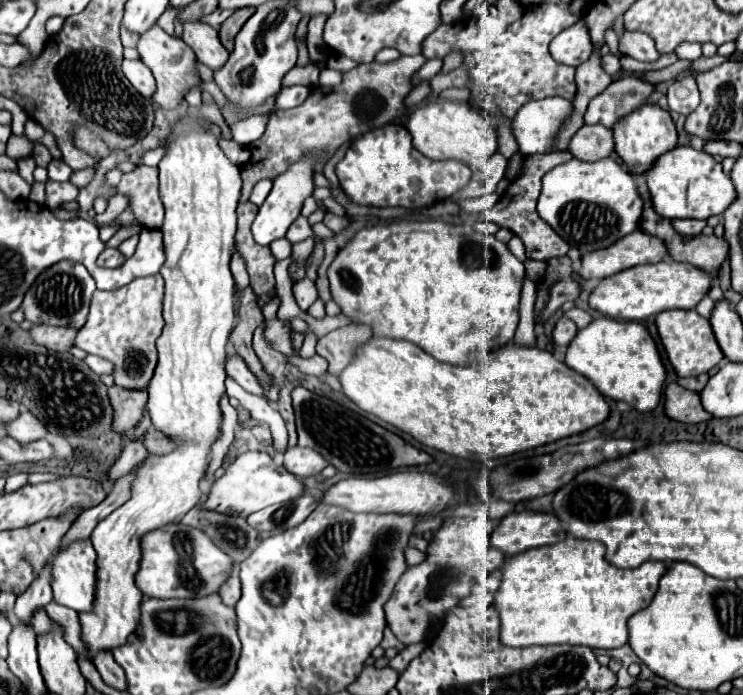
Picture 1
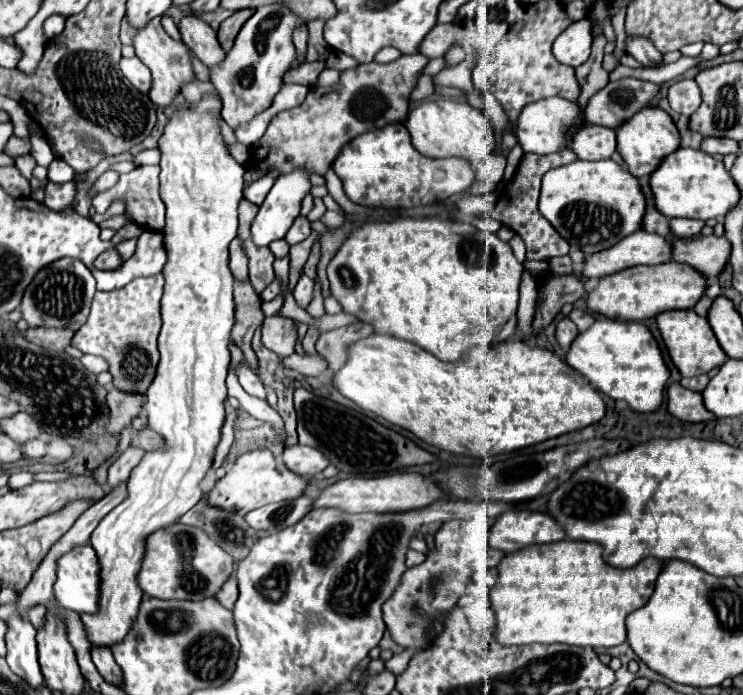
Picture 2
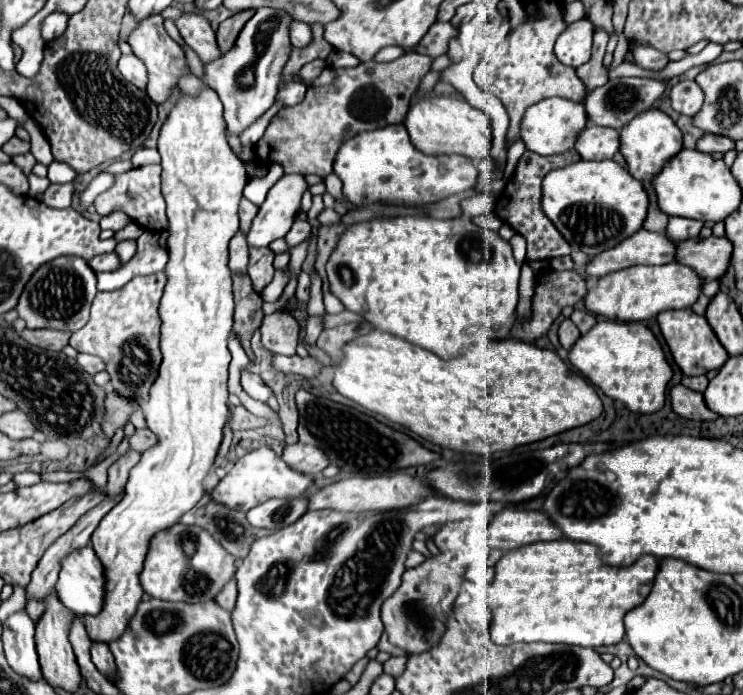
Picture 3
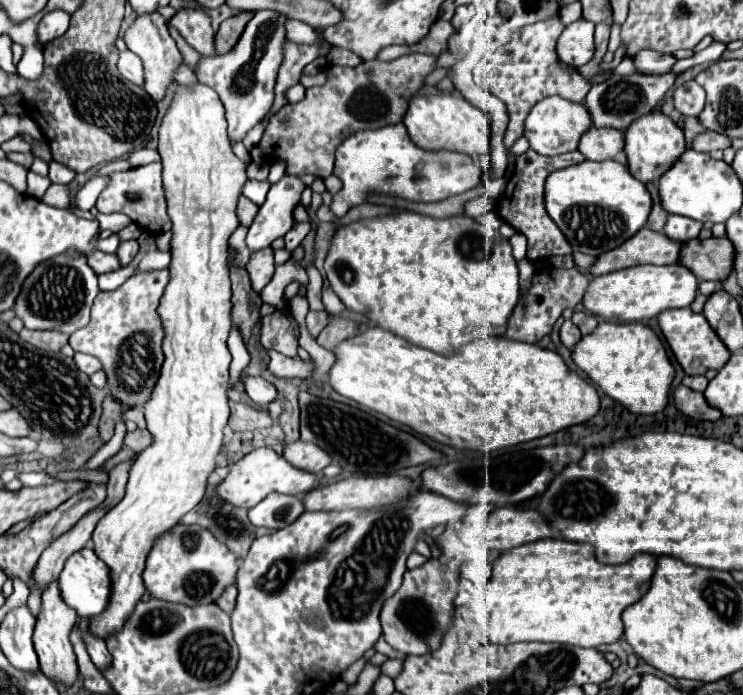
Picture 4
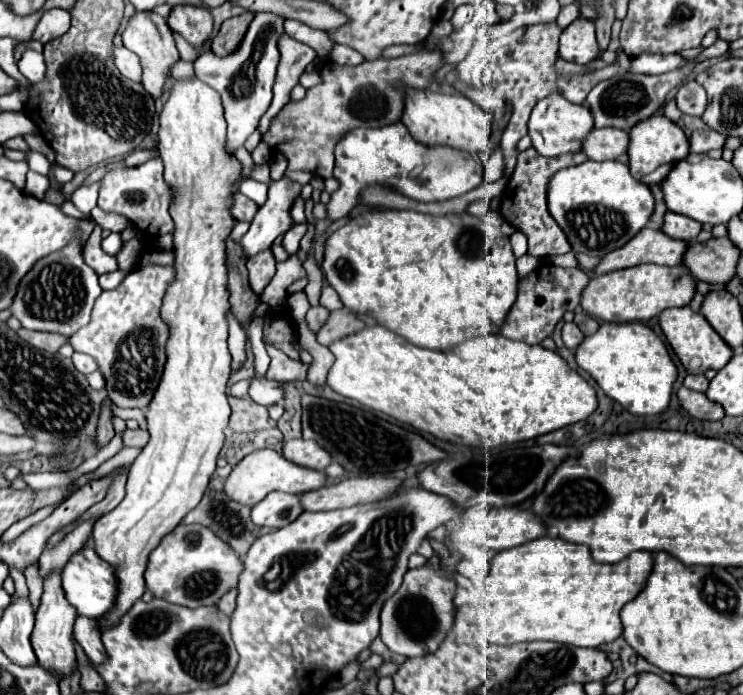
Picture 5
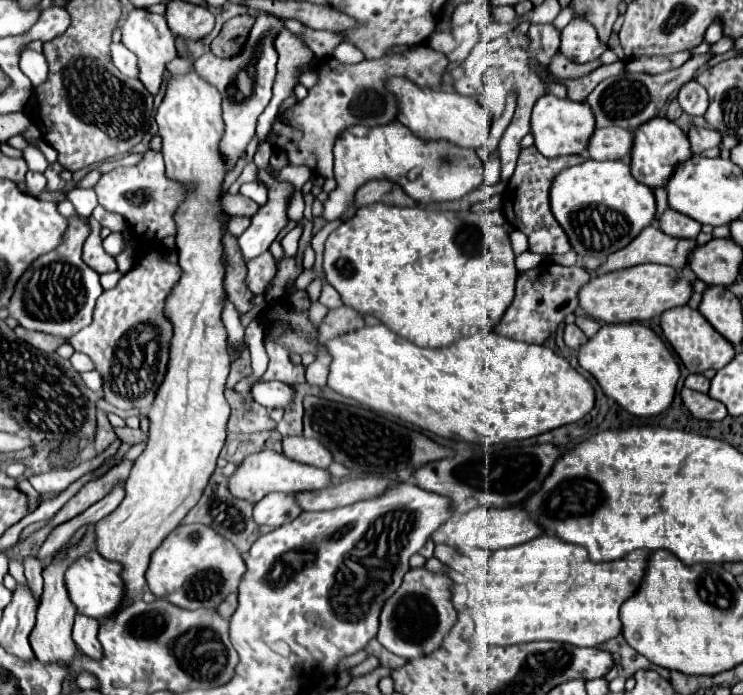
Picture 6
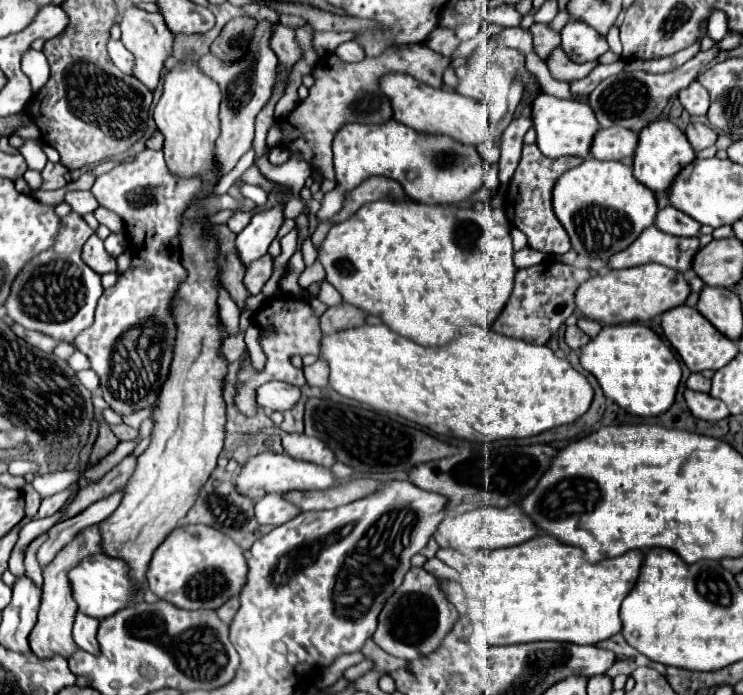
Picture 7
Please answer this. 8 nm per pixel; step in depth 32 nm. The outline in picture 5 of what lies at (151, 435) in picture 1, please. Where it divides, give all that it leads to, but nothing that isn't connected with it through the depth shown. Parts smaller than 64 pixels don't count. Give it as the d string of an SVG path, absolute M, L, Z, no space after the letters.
M126 428L122 432L122 440L126 446L146 446L148 444L148 432L146 430L130 430Z

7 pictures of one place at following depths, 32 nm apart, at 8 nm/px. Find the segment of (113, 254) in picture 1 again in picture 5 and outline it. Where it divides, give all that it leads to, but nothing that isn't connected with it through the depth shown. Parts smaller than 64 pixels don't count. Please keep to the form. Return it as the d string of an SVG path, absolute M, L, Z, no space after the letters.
M96 226L94 232L90 234L90 238L86 240L86 246L84 246L84 254L82 256L84 256L84 262L88 266L92 266L98 274L106 274L106 272L118 270L118 264L116 264L116 258L114 256L106 254L102 250L102 246L100 246L100 242L102 242L100 232L102 232L102 228Z

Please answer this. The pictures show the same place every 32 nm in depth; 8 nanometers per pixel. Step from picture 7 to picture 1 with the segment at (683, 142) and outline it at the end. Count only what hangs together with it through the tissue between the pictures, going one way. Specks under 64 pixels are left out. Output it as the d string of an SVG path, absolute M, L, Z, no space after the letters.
M644 104L642 108L632 112L624 120L620 120L612 130L614 130L616 152L620 154L620 158L628 166L628 172L638 174L638 176L644 174L648 168L652 168L652 164L664 152L670 152L678 144L678 132L676 132L676 126L670 118L670 114L656 104Z

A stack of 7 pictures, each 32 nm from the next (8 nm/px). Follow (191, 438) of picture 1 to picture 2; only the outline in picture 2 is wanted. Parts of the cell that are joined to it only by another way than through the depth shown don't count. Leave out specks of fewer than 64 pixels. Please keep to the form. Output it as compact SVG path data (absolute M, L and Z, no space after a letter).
M206 92L200 102L184 102L172 114L170 122L164 126L164 132L158 140L162 152L160 160L160 196L166 204L166 226L164 226L164 248L168 262L162 270L166 278L164 296L162 296L162 330L158 338L160 364L156 378L148 388L146 402L142 404L148 426L158 432L164 440L164 448L146 452L140 464L130 472L128 478L128 496L118 504L110 514L92 532L92 548L100 560L100 610L96 614L82 614L86 636L92 644L112 646L120 642L130 630L138 606L142 600L142 588L138 586L138 572L142 568L142 558L146 552L146 540L152 532L176 524L190 508L194 508L202 494L200 480L212 466L214 450L220 442L220 430L226 420L224 400L226 394L226 376L230 364L230 330L234 326L234 300L232 284L234 276L228 268L228 244L238 234L238 202L242 200L244 190L244 166L232 158L226 148L226 142L220 132L220 108L222 102Z

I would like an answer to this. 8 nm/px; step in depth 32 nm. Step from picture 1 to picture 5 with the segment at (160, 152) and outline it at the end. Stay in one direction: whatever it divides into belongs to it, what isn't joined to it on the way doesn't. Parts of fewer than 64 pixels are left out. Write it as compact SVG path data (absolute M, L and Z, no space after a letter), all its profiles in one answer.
M135 150L127 155L124 159L124 163L129 167L138 166L157 155L156 150Z

